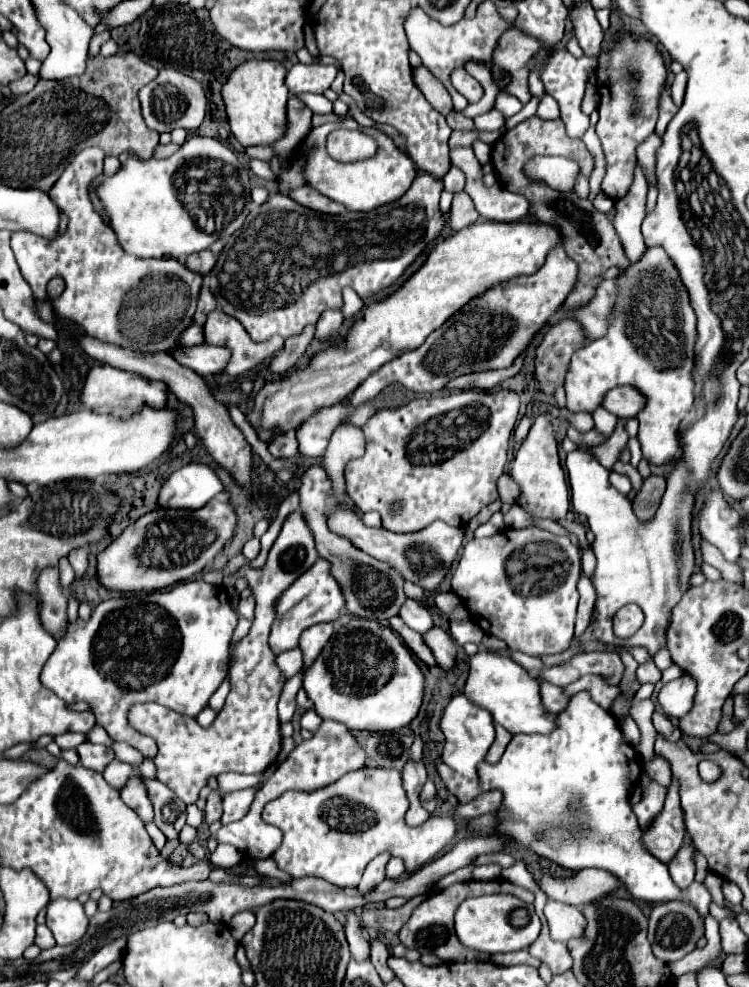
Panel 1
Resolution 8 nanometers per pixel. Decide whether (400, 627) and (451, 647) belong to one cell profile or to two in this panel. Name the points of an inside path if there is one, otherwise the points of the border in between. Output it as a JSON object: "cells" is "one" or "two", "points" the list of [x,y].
{"cells":"two","points":[[423,635],[423,640],[425,641],[425,644],[428,646],[428,649],[431,649],[431,652],[435,657],[437,666]]}

